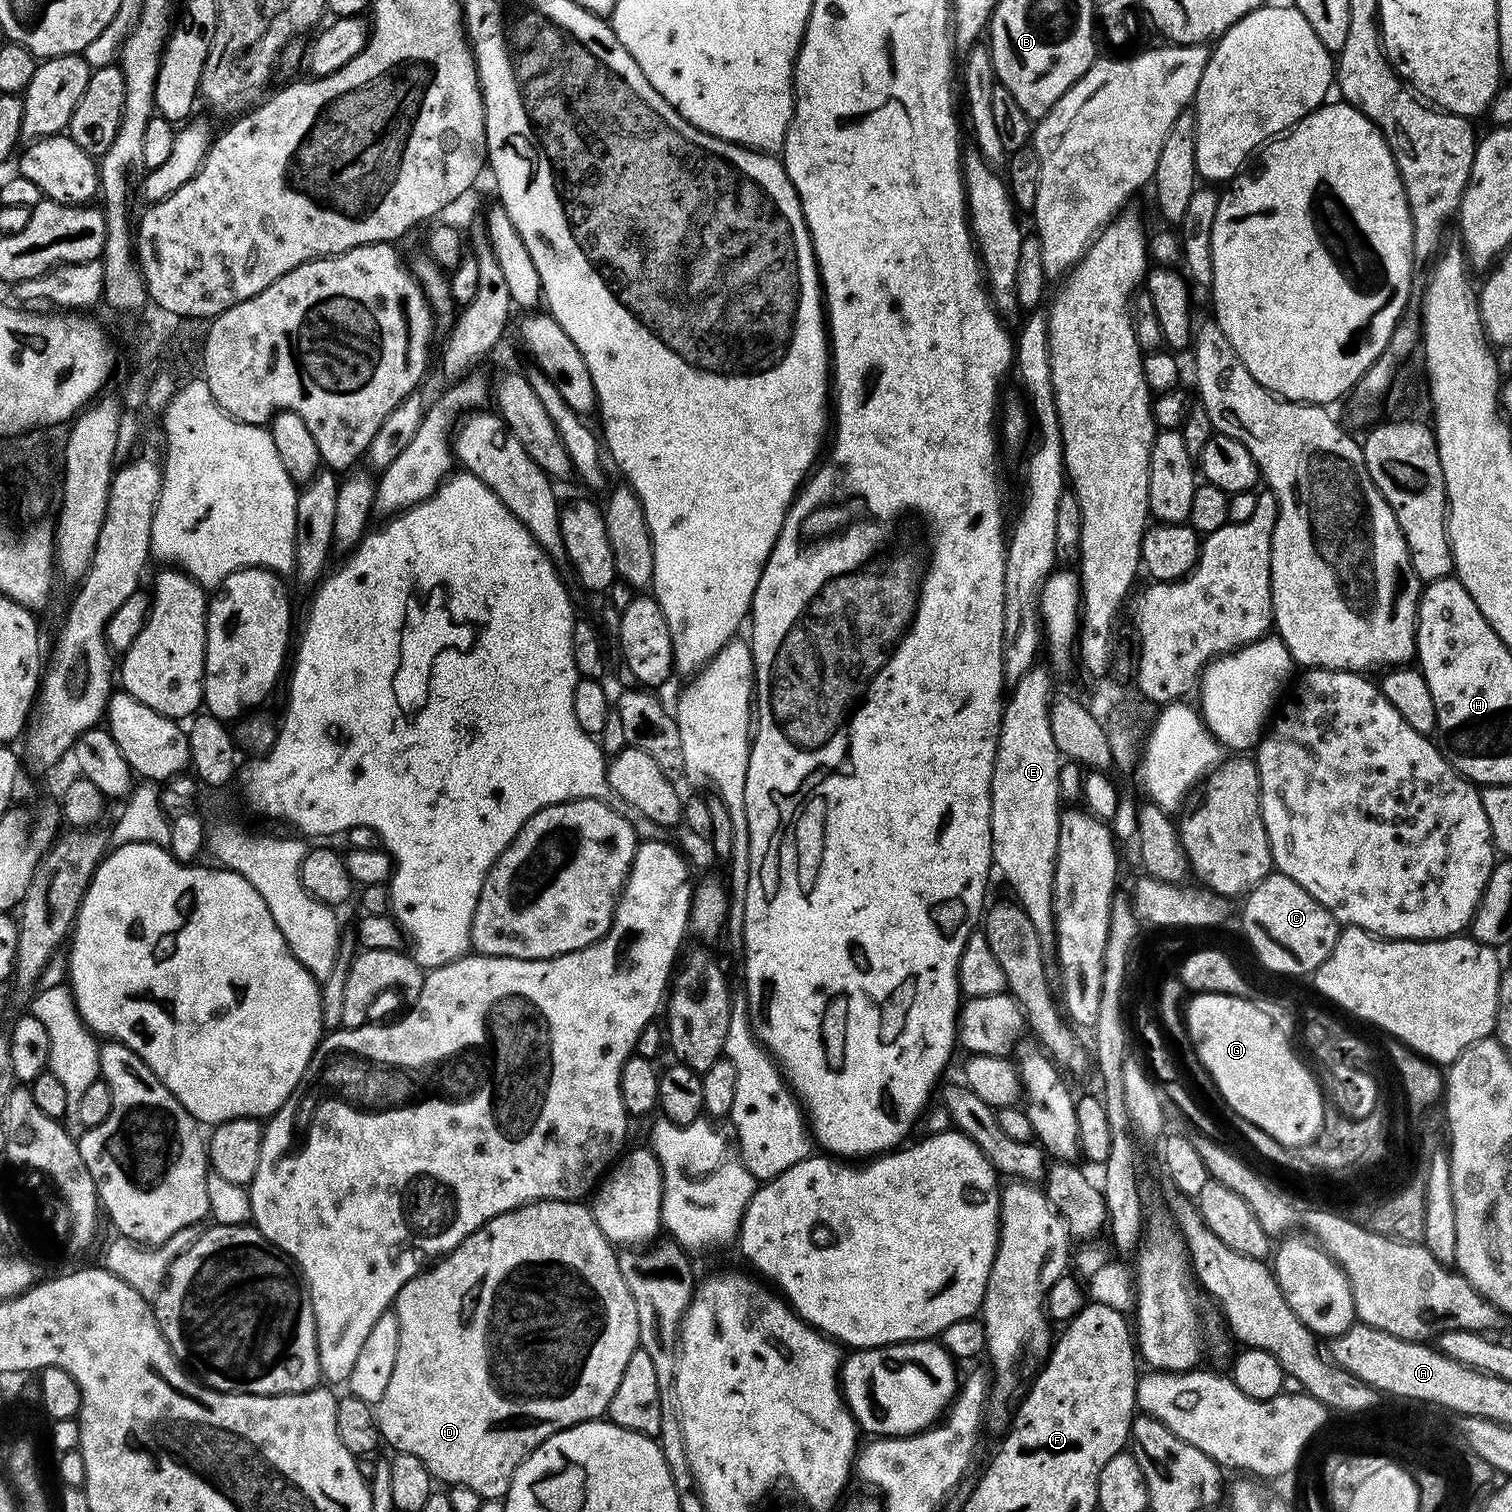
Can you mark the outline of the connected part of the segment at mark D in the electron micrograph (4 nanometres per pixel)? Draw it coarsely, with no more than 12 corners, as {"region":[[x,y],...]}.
{"region":[[587,1203],[398,1290],[385,1445],[503,1500],[640,1343]]}

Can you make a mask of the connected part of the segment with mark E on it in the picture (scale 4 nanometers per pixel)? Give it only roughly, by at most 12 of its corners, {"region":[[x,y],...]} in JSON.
{"region":[[1042,664],[1013,685],[991,778],[993,865],[1056,948],[1062,758]]}

